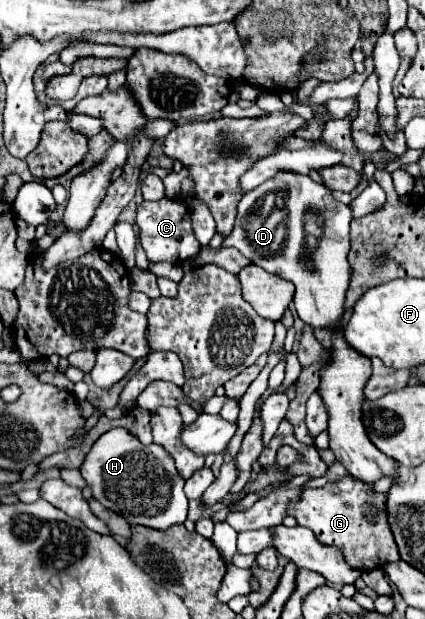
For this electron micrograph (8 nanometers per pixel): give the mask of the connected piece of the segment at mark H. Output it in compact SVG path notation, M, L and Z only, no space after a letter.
M125 428L105 432L87 454L81 474L93 496L109 510L121 514L131 526L169 530L187 520L189 502L183 494L185 480L177 474L173 458L157 444L141 444Z

